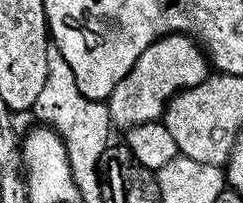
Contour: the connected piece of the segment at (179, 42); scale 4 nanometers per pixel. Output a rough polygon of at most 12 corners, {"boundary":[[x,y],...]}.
{"boundary":[[186,34],[159,38],[107,102],[123,131],[158,122],[211,75]]}

